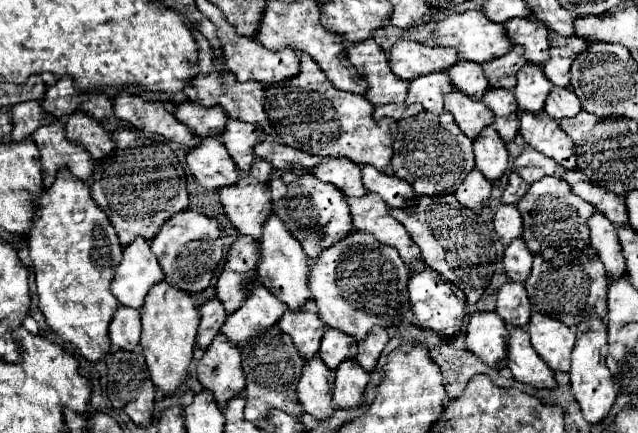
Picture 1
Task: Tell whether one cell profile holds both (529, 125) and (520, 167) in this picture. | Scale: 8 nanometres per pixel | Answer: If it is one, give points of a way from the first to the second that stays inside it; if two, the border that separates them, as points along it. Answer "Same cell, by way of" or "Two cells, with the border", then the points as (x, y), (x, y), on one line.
Two cells, with the border (528, 146), (543, 153), (546, 157), (551, 157), (557, 164)

